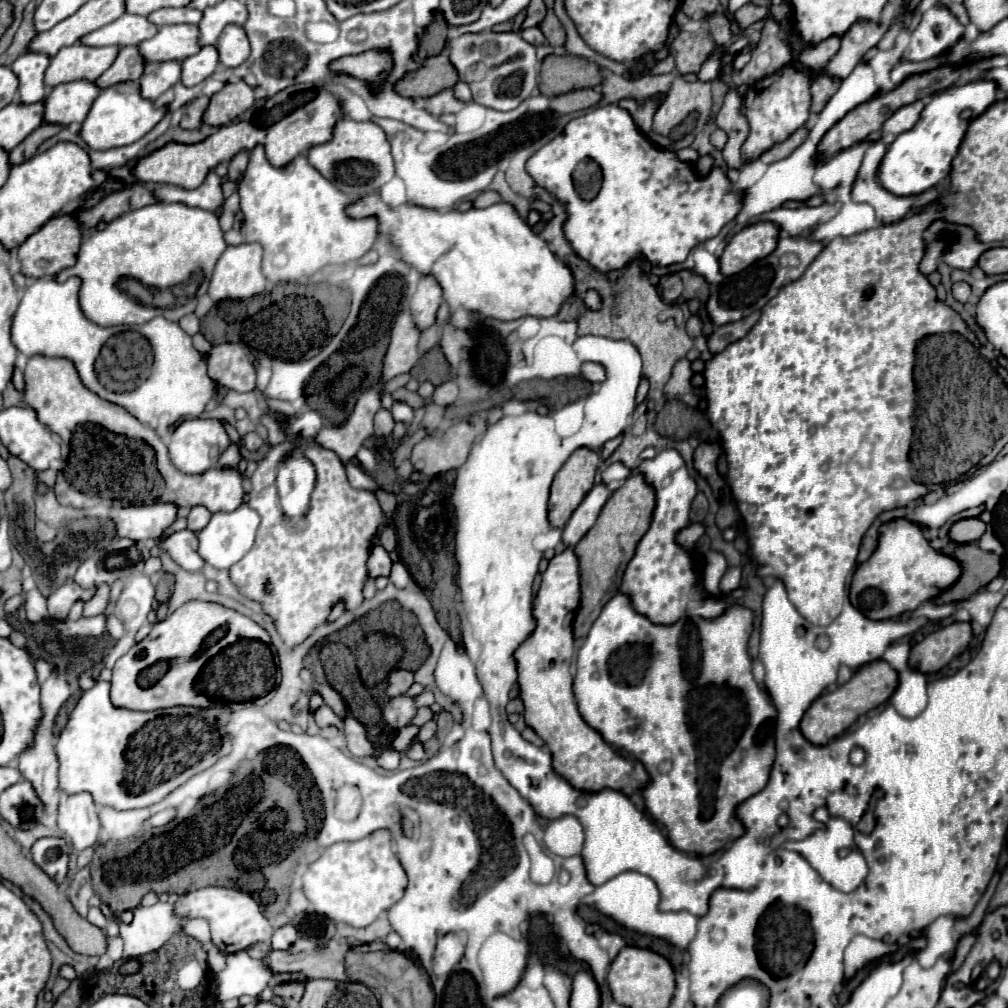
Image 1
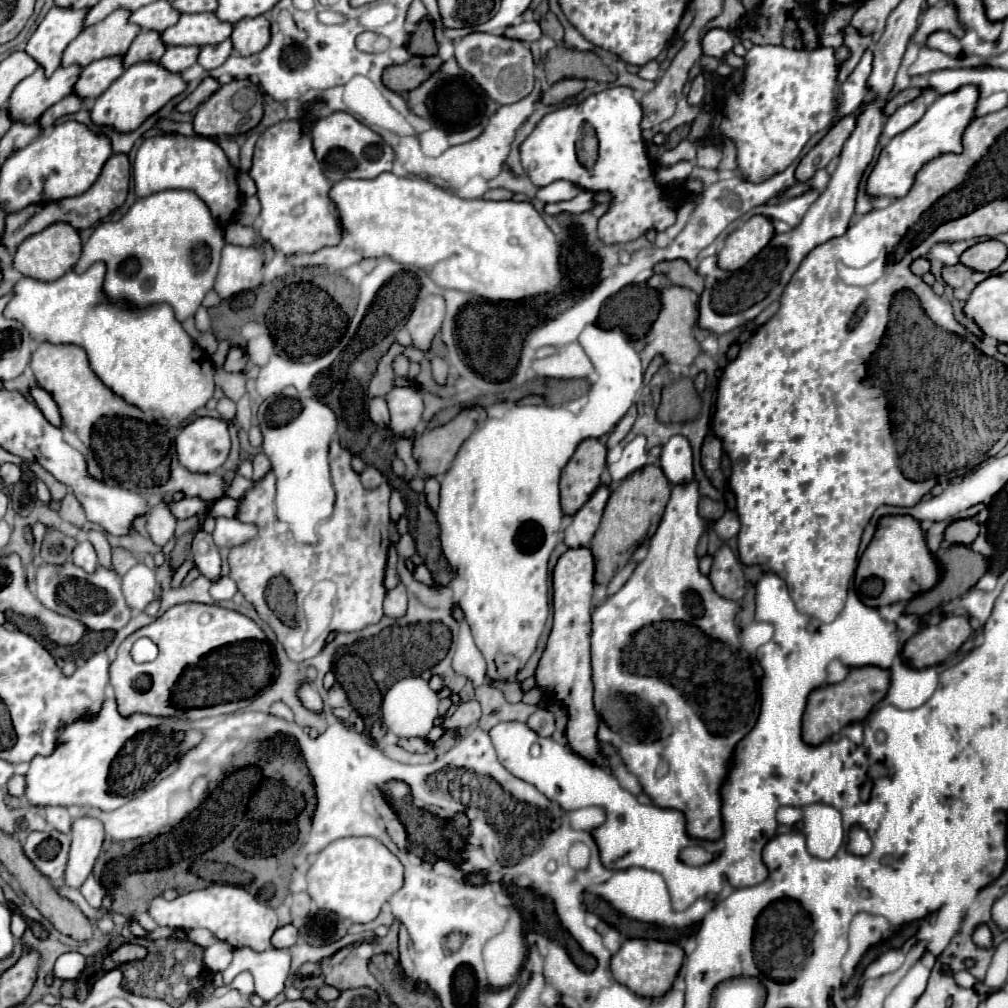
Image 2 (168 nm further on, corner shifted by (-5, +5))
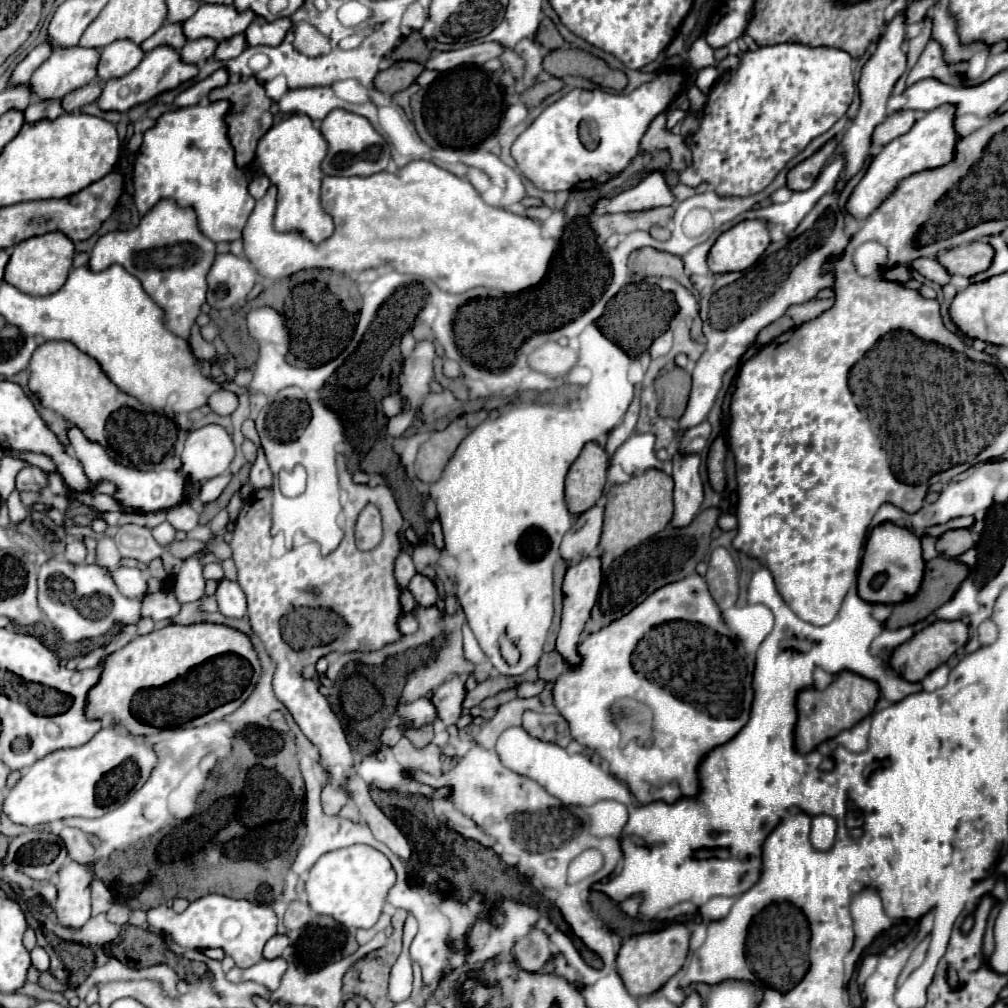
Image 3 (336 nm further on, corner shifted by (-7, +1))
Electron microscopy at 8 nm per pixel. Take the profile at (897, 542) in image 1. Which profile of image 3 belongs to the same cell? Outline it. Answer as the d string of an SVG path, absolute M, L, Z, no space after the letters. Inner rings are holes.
M881 523L871 531L865 545L857 579L859 597L867 603L891 603L891 605L911 599L921 587L923 569L925 561L921 557L921 539L905 527L899 527L895 523Z

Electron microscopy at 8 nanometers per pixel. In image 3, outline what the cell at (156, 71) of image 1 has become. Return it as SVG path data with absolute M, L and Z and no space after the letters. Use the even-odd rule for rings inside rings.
M213 39L187 41L187 43L183 45L183 49L179 51L179 55L181 55L181 59L183 59L185 63L191 63L191 65L201 67L201 65L213 55L215 47L217 47L217 41L213 41Z

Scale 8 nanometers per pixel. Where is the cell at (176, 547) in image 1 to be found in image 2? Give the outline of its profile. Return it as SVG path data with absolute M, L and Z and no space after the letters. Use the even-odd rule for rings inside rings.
M199 531L193 539L193 559L197 569L211 581L221 579L221 557L213 537L205 531Z

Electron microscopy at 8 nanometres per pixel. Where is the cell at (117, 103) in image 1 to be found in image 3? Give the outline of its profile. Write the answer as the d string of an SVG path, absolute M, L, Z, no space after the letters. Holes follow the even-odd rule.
M163 45L163 47L153 49L151 53L145 53L143 61L131 73L127 73L125 77L107 81L101 95L99 95L99 99L97 99L97 105L99 105L101 111L127 113L129 109L141 105L141 103L147 103L147 101L151 101L153 97L157 97L157 95L161 95L165 91L177 89L179 85L183 85L183 83L187 83L187 81L191 81L195 77L197 77L197 67L183 63L179 59L177 51Z

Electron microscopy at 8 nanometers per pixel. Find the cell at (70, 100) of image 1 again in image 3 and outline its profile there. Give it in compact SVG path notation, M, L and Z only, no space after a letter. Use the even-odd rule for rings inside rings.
M125 39L107 45L101 51L97 79L107 83L109 79L119 79L119 77L127 75L129 71L133 71L141 63L143 55L145 53L139 49L139 45L125 41Z

